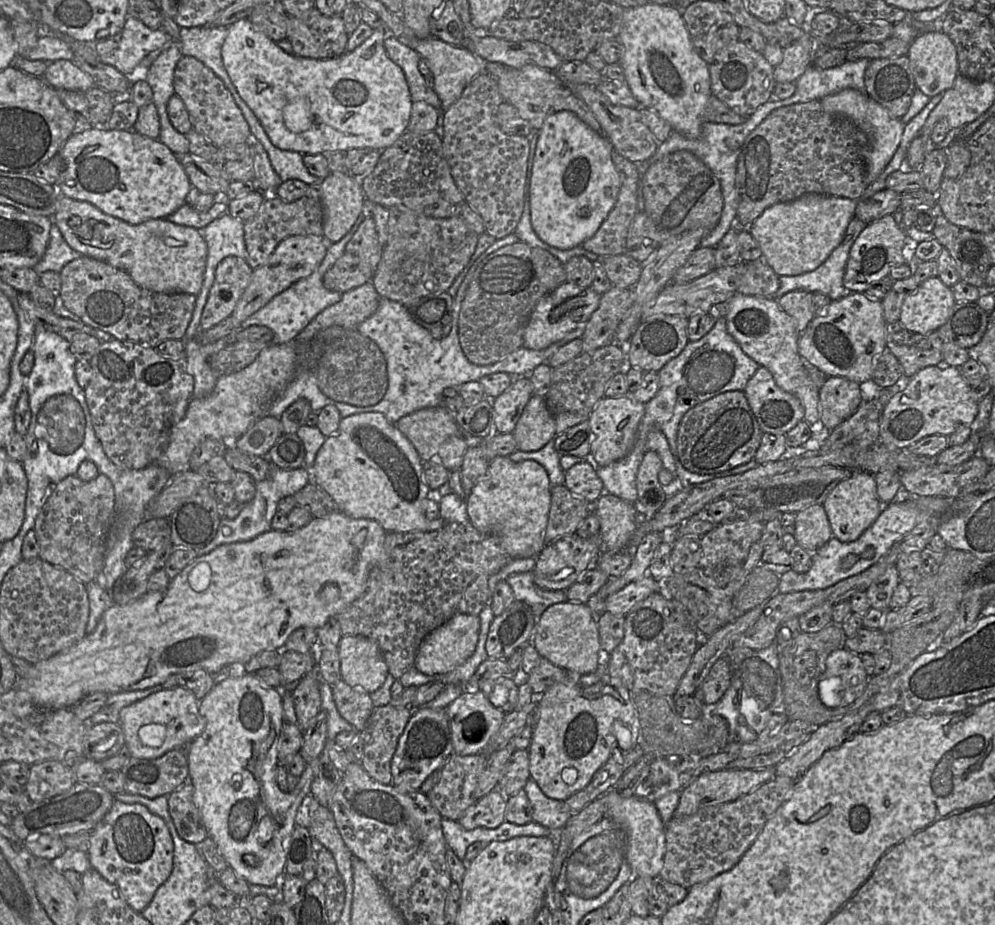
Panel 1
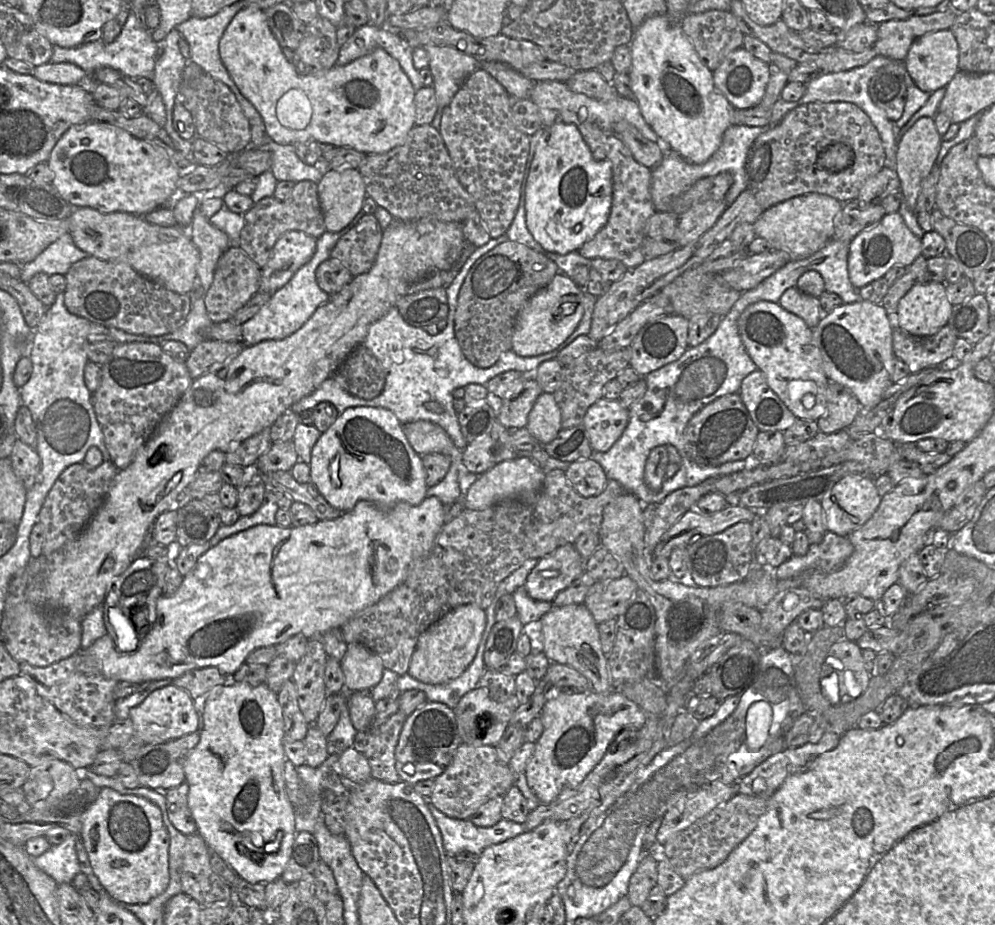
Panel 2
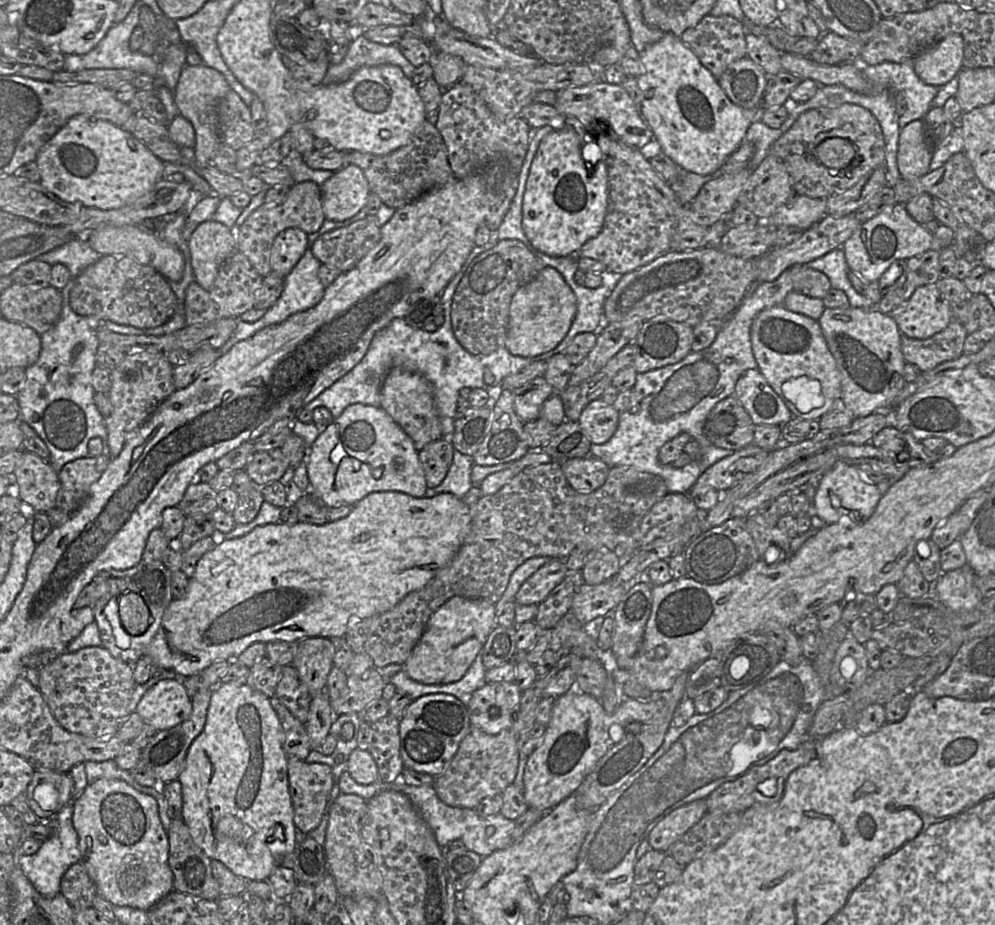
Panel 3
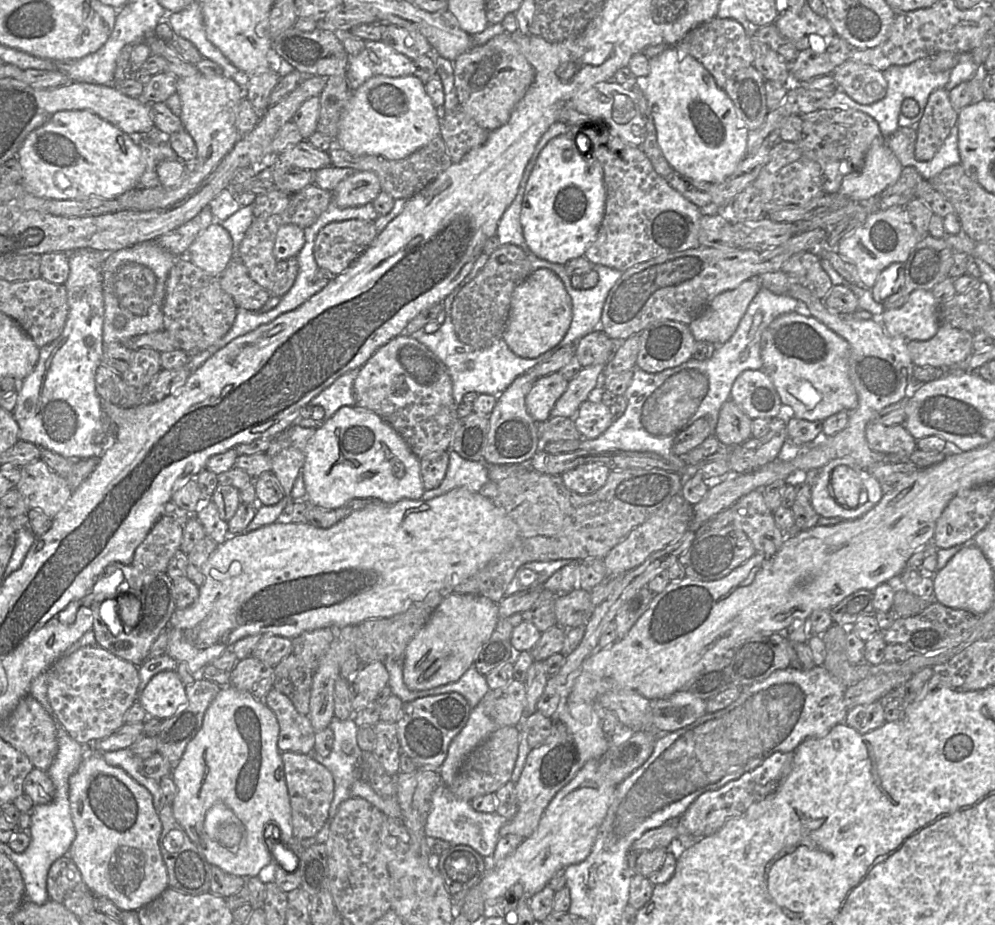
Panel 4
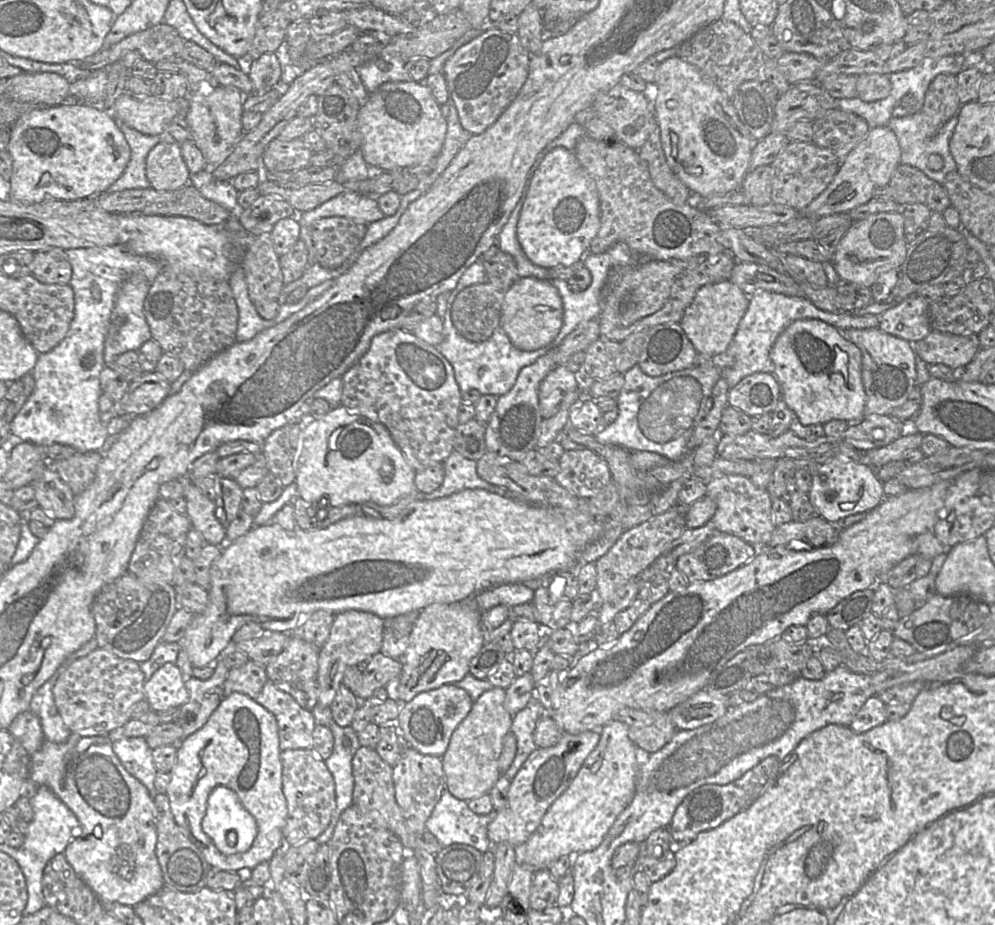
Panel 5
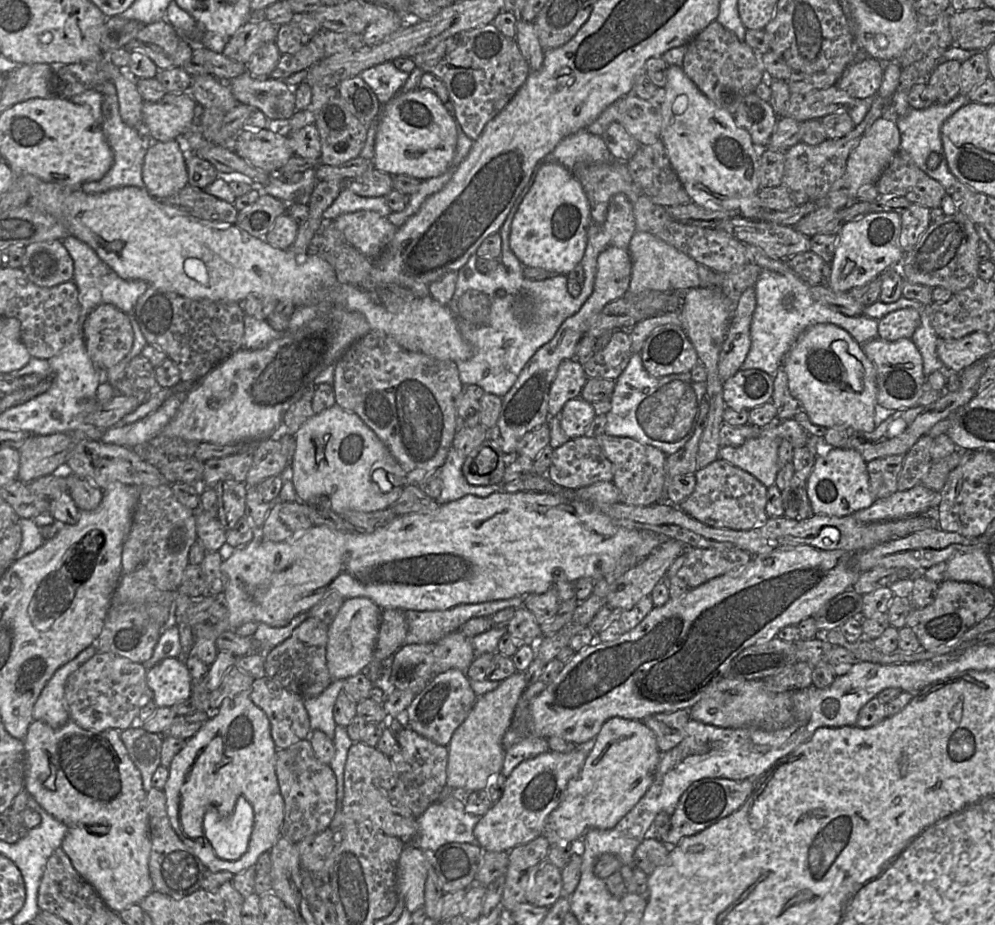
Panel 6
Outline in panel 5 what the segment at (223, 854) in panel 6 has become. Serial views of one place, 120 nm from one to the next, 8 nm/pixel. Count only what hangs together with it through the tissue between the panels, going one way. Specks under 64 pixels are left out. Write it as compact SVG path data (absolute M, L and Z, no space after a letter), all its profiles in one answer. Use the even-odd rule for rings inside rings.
M223 786L216 787L210 793L201 826L224 855L246 852L257 835L255 818L242 806L237 795ZM229 831L237 835L234 846L227 843Z

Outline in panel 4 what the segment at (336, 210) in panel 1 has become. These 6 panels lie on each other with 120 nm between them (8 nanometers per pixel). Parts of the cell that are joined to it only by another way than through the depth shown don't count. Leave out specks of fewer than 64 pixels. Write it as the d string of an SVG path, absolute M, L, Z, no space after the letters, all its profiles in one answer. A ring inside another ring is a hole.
M357 171L336 186L332 201L340 208L359 207L372 203L381 191L380 180L374 172Z

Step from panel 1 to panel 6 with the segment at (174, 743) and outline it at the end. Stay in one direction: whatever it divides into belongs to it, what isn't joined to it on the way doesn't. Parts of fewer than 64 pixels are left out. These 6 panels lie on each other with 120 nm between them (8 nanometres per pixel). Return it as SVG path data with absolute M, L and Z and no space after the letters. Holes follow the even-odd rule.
M182 657L165 658L146 673L157 707L171 707L191 696L192 677Z

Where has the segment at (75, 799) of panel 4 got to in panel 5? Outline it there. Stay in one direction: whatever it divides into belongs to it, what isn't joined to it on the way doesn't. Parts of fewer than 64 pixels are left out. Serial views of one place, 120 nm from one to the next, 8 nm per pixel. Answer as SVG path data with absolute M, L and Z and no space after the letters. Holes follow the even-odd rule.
M71 733L69 738L63 743L55 743L45 740L41 748L31 755L29 778L38 786L49 787L52 792L75 814L81 824L81 832L69 842L63 853L75 873L86 883L86 885L95 893L104 905L119 903L133 907L159 892L165 885L161 867L156 856L156 808L153 797L150 795L148 789L124 768L121 761L114 753L112 745L113 736L109 734L101 734L99 736L82 736L78 733ZM95 827L100 827L102 830L102 835L99 838L96 838L93 835Z

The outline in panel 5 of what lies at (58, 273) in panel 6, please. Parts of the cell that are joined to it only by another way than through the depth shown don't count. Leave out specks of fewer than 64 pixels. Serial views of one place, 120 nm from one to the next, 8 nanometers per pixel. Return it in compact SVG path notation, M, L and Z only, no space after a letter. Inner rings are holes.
M61 248L34 252L31 275L44 284L69 284L72 266L68 255Z

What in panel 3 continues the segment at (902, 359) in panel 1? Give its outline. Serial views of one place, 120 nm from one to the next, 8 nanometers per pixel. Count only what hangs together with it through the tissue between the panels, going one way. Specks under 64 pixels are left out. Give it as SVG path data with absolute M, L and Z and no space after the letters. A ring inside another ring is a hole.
M957 319L927 339L912 339L901 332L902 353L906 362L917 365L922 372L932 370L945 361L959 358L964 353L967 336L965 327Z

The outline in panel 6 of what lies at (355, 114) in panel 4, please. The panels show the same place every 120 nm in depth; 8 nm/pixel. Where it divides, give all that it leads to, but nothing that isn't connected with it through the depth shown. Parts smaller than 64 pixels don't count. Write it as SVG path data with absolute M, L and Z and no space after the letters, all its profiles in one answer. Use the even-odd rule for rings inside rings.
M428 89L396 94L383 105L375 137L375 169L390 175L406 175L421 181L443 175L457 146L457 121L439 97Z

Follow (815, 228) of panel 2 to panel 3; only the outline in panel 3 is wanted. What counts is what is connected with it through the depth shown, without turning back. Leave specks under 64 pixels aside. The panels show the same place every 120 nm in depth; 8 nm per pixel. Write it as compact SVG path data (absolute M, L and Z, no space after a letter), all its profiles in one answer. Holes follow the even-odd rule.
M796 195L768 219L759 218L757 225L765 222L768 226L793 226L807 230L826 216L826 199Z

